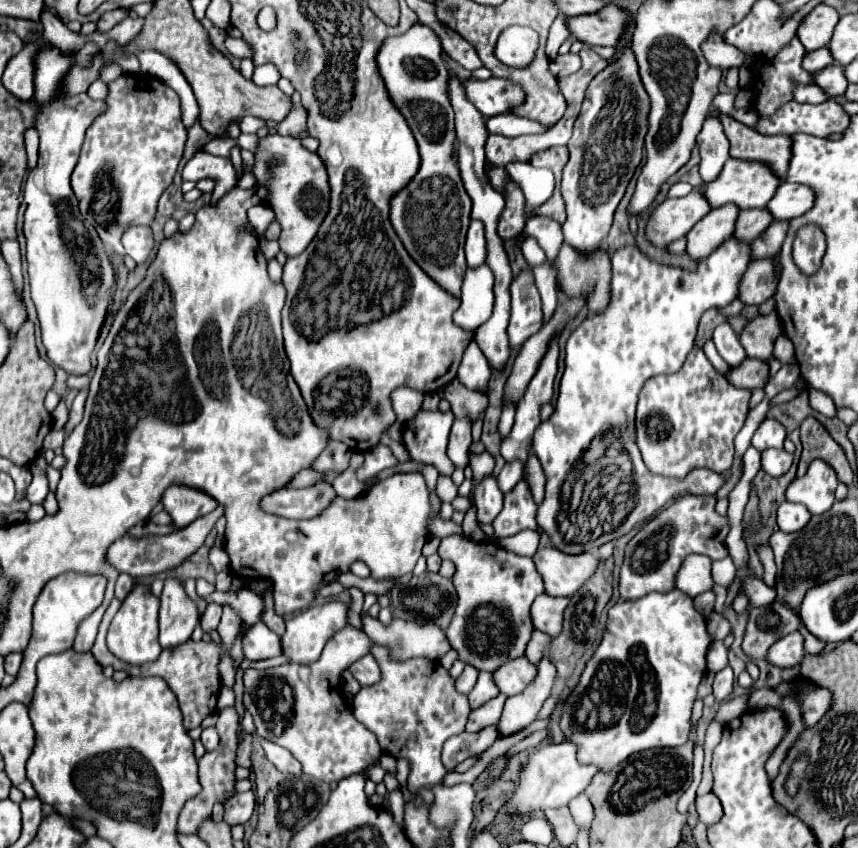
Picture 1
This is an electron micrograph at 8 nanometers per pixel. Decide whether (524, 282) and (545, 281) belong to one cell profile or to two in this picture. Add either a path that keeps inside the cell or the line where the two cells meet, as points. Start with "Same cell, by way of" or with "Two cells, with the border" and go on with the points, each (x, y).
Two cells, with the border (531, 269), (532, 274), (535, 278), (536, 286), (538, 287), (542, 299), (542, 308), (545, 321)

